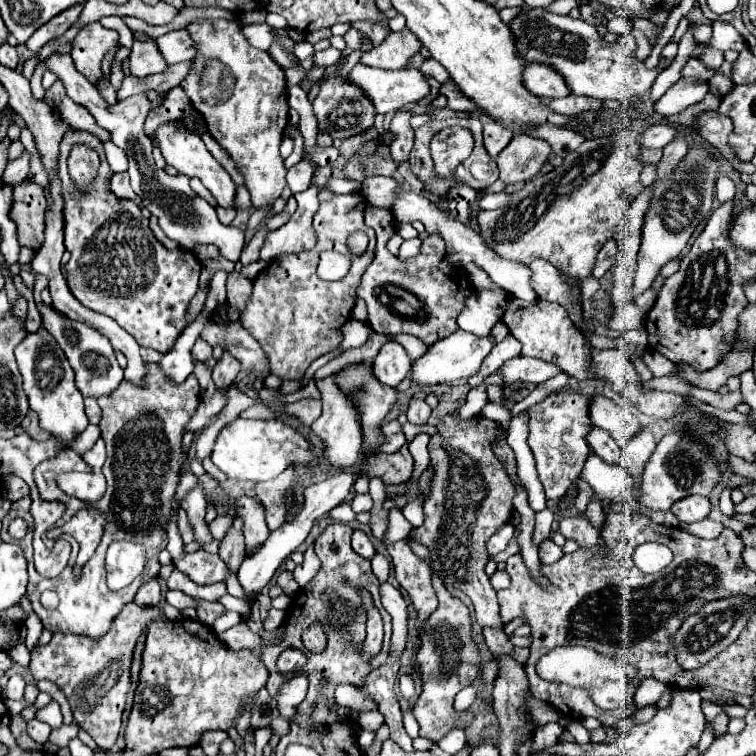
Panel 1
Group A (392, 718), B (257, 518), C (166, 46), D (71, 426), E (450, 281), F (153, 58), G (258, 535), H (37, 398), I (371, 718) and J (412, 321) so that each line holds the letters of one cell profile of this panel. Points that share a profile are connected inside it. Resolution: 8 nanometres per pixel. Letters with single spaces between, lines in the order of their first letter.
A
B G
C
D H
E J
F
I

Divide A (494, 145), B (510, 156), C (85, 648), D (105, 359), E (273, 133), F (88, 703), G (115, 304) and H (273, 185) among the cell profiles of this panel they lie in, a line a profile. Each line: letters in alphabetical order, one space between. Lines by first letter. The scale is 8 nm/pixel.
A
B
C F
D
E H
G

